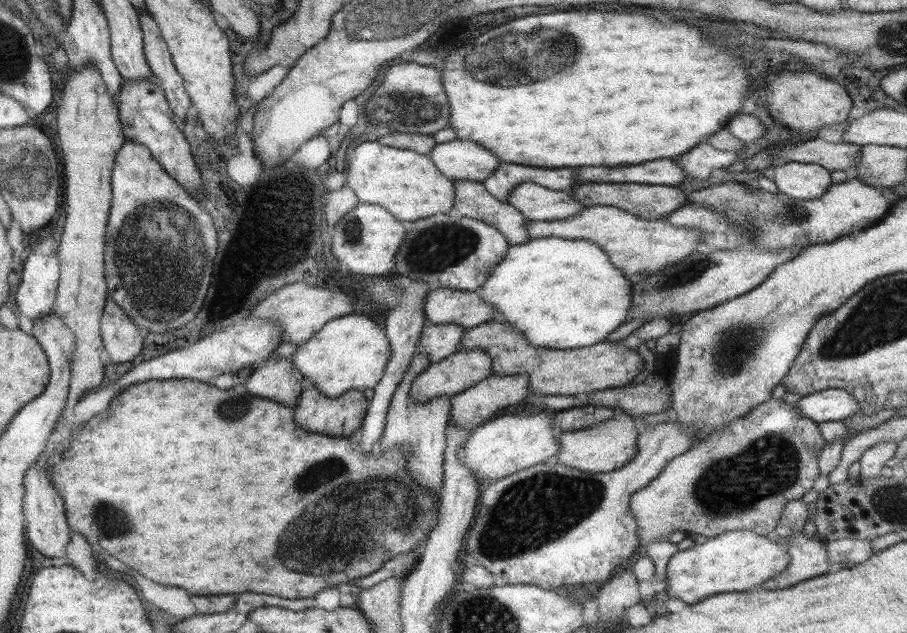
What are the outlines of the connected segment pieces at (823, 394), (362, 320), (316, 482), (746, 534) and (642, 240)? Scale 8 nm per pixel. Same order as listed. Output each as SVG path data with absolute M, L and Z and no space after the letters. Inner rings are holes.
M828 388L802 396L794 404L803 418L815 423L838 420L860 414L857 401L842 388Z
M363 314L325 321L304 343L290 354L290 363L298 370L305 385L314 386L323 396L337 398L348 390L373 389L390 357L384 328Z
M191 379L139 381L119 391L108 402L105 410L99 411L96 416L92 416L83 424L80 425L81 434L69 442L69 450L63 451L62 455L50 465L51 484L64 500L67 526L70 530L81 534L91 544L92 550L101 550L111 558L121 560L123 564L127 564L129 568L137 570L139 574L143 574L145 578L157 584L177 586L187 590L189 594L205 596L205 594L257 592L257 594L271 594L281 598L311 598L320 590L333 588L341 582L352 582L363 575L371 574L391 557L421 547L426 543L429 531L438 519L438 496L423 489L406 473L406 460L410 457L406 446L394 446L379 453L360 452L353 438L307 432L294 423L293 407L283 406L268 398L251 396L247 391L237 393L232 388L221 390ZM101 502L107 512L117 516L101 516ZM285 564L303 564L305 570L303 572L287 570ZM315 566L319 568L323 566L319 574L313 574Z
M731 530L708 538L704 544L675 552L666 564L663 577L667 587L662 597L673 596L690 605L709 595L745 592L759 587L762 582L777 576L788 563L788 554L770 538L750 530Z
M586 206L583 210L579 210L577 214L571 215L569 218L564 218L563 220L530 221L527 219L524 222L524 230L526 230L526 235L531 239L557 237L592 242L606 254L608 261L617 270L620 270L623 274L627 274L630 277L658 272L664 266L679 262L689 253L703 249L700 242L700 230L698 228L671 226L661 218L657 220L643 220L614 206Z

